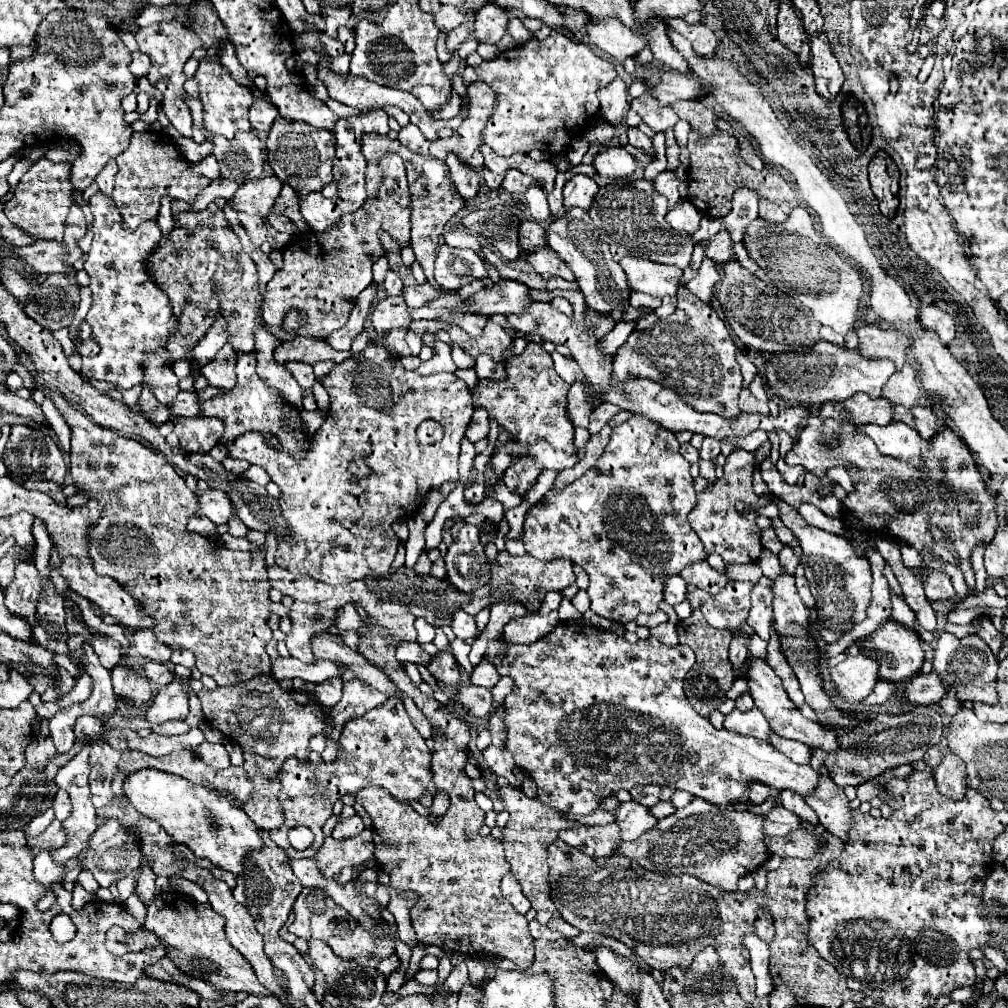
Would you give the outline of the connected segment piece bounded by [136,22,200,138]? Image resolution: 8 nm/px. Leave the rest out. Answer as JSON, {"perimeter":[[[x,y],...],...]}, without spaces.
{"perimeter":[[[160,22],[160,24],[140,28],[136,34],[136,42],[140,46],[140,52],[150,56],[150,60],[152,60],[152,70],[148,74],[148,80],[154,82],[154,86],[164,92],[162,108],[164,108],[168,120],[182,136],[192,138],[192,116],[190,116],[190,110],[182,98],[184,96],[184,82],[186,82],[182,68],[184,68],[186,60],[192,56],[192,52],[196,48],[200,48],[198,36],[194,36],[194,32],[190,32],[188,28],[182,28],[180,24]]]}

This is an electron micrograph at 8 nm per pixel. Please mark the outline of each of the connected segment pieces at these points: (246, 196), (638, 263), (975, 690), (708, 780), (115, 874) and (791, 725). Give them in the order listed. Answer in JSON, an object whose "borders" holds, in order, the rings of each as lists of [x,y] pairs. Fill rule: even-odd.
{"borders":[[[[274,176],[254,180],[254,182],[246,182],[230,198],[230,204],[236,212],[258,214],[264,220],[268,220],[270,208],[274,206],[274,200],[278,198],[280,190],[282,190],[282,182]]],[[[634,256],[620,258],[620,266],[626,270],[630,286],[636,292],[652,296],[674,296],[678,292],[682,270],[676,266],[666,266]]],[[[942,632],[934,644],[934,658],[932,658],[932,670],[942,676],[942,684],[946,692],[954,690],[960,702],[984,702],[984,704],[996,704],[998,694],[996,694],[996,670],[990,668],[988,672],[984,670],[982,674],[974,674],[970,668],[970,636],[958,638],[954,634]]],[[[560,622],[550,634],[542,636],[540,640],[532,642],[532,644],[512,644],[504,640],[504,634],[500,634],[496,640],[492,640],[488,644],[486,650],[486,660],[490,664],[496,666],[500,676],[510,676],[514,680],[514,688],[512,692],[506,696],[504,700],[504,724],[506,724],[506,750],[512,752],[514,762],[526,770],[530,774],[530,778],[538,784],[538,800],[550,808],[554,808],[556,812],[570,812],[570,814],[588,814],[592,810],[596,810],[598,802],[602,798],[608,798],[614,790],[630,790],[636,784],[658,784],[658,786],[670,786],[670,788],[678,788],[678,790],[686,790],[706,802],[724,806],[724,804],[732,804],[736,800],[740,800],[748,788],[750,782],[758,780],[770,788],[776,790],[794,790],[802,796],[810,794],[816,784],[818,784],[818,774],[812,766],[800,766],[794,764],[792,760],[786,760],[786,756],[782,756],[778,750],[770,748],[768,742],[762,740],[754,740],[752,736],[740,736],[728,730],[716,730],[708,718],[698,716],[698,712],[694,712],[692,704],[686,698],[684,692],[684,676],[686,672],[692,668],[694,664],[694,652],[686,646],[678,646],[678,648],[666,648],[662,642],[658,642],[654,636],[650,636],[648,640],[640,640],[640,642],[626,642],[624,638],[616,636],[610,630],[598,630],[594,626],[588,626],[584,622]]],[[[112,820],[112,826],[104,824],[98,828],[98,832],[94,832],[94,836],[90,838],[90,846],[80,852],[78,860],[82,862],[84,870],[94,874],[94,878],[100,886],[112,886],[118,880],[122,880],[124,876],[128,876],[130,872],[138,870],[144,864],[144,854],[138,846],[136,832],[128,830],[128,826],[124,826],[124,830],[122,830],[122,824],[118,820]]],[[[750,658],[752,666],[748,670],[748,690],[750,690],[750,696],[754,698],[754,704],[762,710],[762,714],[766,716],[772,732],[776,732],[778,736],[784,736],[784,738],[792,738],[792,740],[798,740],[798,742],[804,742],[806,746],[814,746],[814,748],[822,748],[826,752],[830,750],[836,750],[836,732],[830,732],[830,730],[824,730],[820,724],[804,718],[796,706],[790,702],[786,690],[782,688],[782,680],[776,676],[776,672],[762,660],[762,658]]]]}

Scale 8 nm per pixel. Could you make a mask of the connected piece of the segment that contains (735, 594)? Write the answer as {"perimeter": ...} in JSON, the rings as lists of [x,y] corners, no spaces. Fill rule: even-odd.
{"perimeter":[[[738,582],[738,584],[728,584],[722,592],[712,596],[710,592],[704,590],[692,590],[688,592],[688,602],[694,610],[700,610],[710,626],[722,630],[734,630],[740,628],[740,624],[746,620],[748,610],[750,610],[750,598],[748,596],[752,590],[750,584]]]}

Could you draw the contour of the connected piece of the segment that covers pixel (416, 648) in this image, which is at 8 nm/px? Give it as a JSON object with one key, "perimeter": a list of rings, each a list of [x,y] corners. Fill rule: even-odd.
{"perimeter":[[[416,642],[398,644],[396,656],[398,656],[398,660],[402,660],[404,664],[412,662],[412,664],[418,664],[418,666],[428,666],[428,664],[432,662],[432,656],[430,656],[428,652],[424,652],[424,650],[420,648],[420,644],[416,644]]]}

